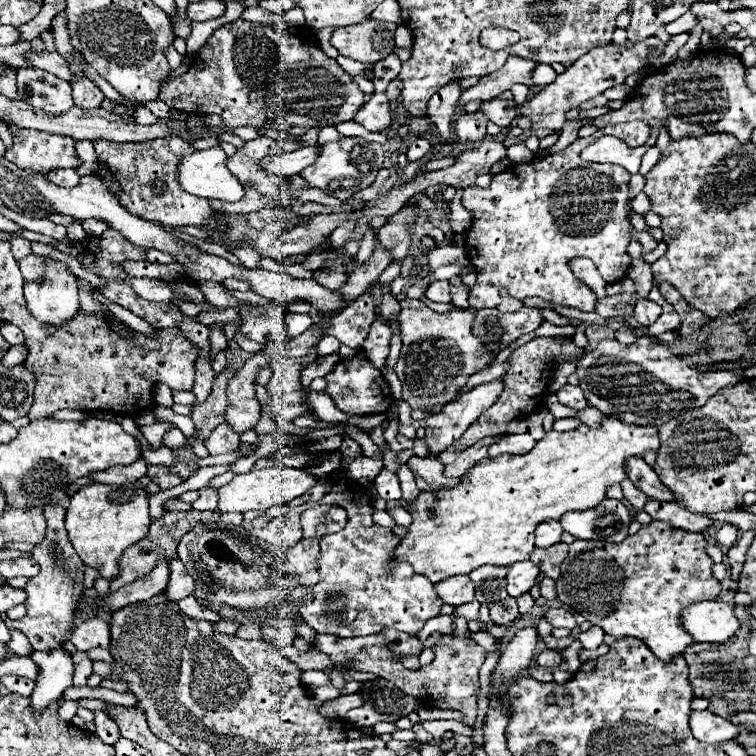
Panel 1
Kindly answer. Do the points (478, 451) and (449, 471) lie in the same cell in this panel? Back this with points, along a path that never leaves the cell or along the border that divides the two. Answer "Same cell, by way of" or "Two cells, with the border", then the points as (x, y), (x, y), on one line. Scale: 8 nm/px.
Same cell, by way of (464, 464)

